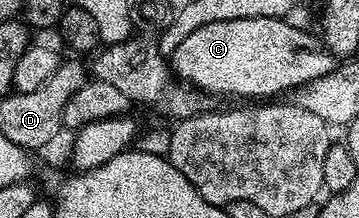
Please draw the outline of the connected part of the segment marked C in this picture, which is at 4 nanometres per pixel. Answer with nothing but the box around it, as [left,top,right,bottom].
[170,17,337,99]

